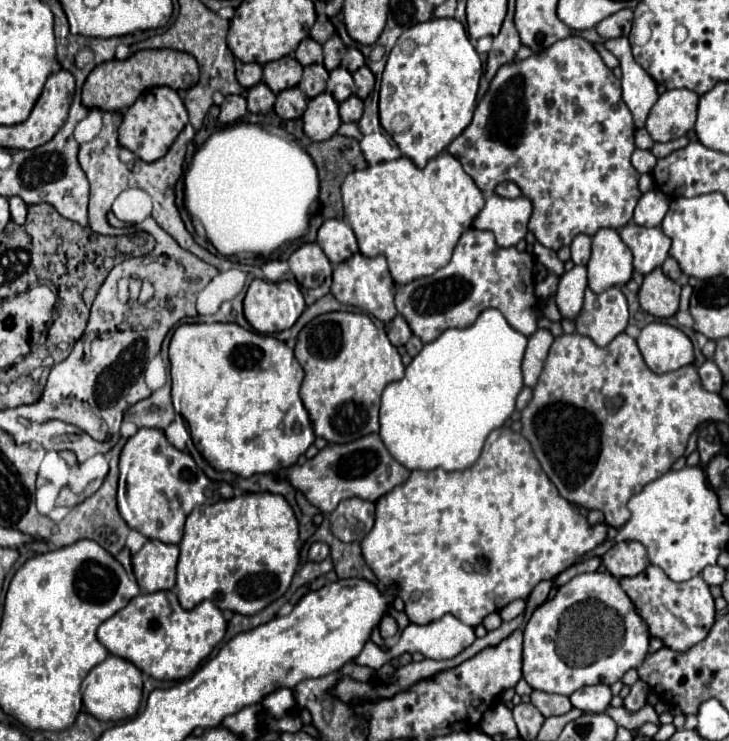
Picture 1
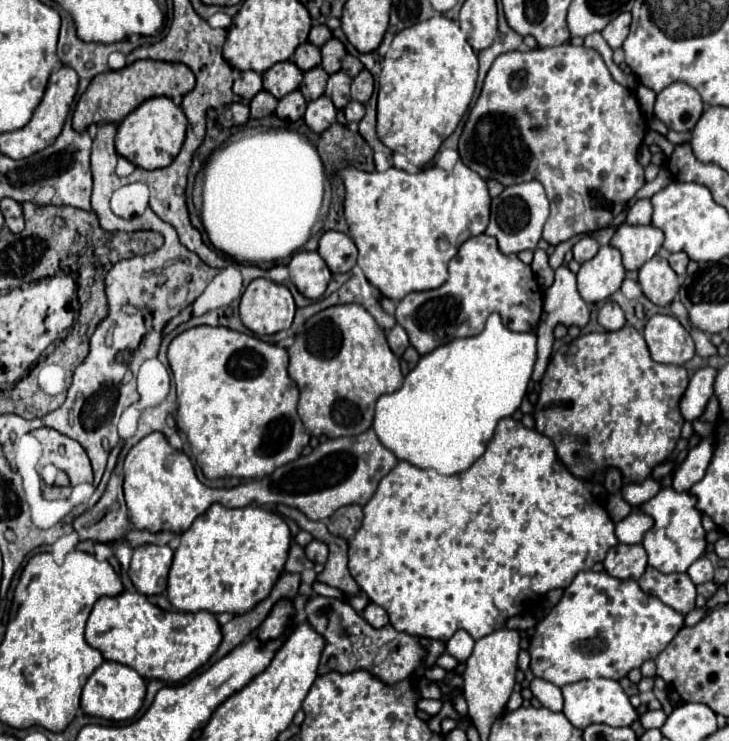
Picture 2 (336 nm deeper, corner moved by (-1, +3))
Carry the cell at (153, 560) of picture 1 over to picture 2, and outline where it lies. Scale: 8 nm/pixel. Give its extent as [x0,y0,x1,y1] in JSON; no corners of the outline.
[128,544,172,596]

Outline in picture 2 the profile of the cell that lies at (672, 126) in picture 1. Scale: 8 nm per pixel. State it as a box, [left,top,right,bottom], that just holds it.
[654,82,704,132]

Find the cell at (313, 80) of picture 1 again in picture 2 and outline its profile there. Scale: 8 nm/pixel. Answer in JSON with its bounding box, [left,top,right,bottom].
[300,66,328,102]

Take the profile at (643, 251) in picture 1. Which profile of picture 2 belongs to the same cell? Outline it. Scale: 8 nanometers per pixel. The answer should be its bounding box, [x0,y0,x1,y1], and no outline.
[612,224,664,270]

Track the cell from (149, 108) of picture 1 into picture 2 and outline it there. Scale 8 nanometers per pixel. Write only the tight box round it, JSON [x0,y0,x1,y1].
[116,96,188,170]

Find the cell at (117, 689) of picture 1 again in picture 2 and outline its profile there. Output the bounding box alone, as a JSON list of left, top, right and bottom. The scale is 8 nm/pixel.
[82,660,146,722]

